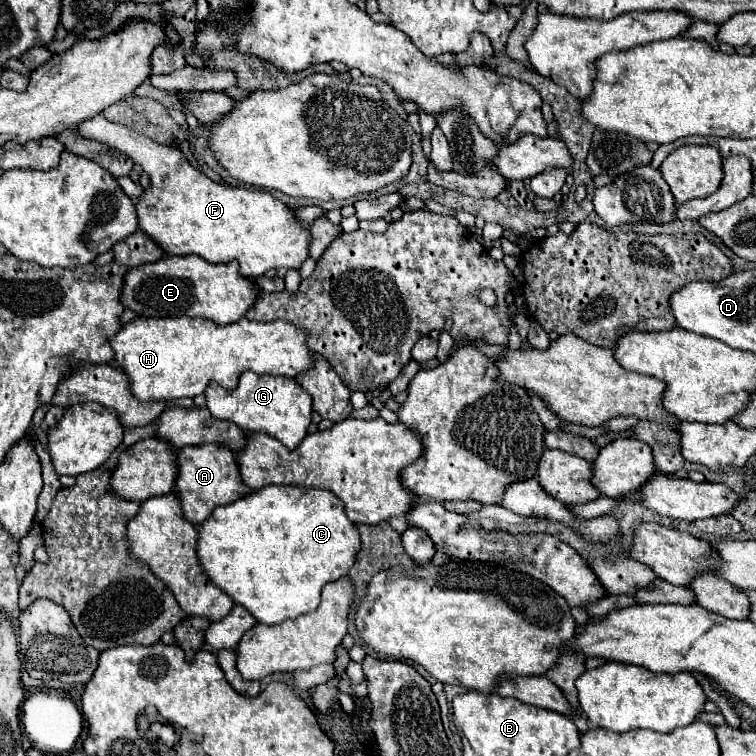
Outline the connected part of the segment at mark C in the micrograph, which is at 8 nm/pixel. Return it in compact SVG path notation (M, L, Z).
M266 486L232 504L218 506L198 526L198 558L210 580L236 604L248 608L258 622L280 624L318 608L322 586L348 574L360 550L360 534L344 512L344 502L322 488Z

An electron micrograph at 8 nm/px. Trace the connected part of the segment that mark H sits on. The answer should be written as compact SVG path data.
M146 318L132 320L110 340L116 362L130 378L130 388L142 402L174 402L202 394L208 382L236 388L242 372L280 374L296 378L312 370L316 352L308 346L308 332L292 322L254 322L242 318L236 324L216 324L202 318Z

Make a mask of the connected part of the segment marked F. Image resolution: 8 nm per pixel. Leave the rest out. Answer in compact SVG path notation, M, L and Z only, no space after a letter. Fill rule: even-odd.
M102 114L82 122L82 126L76 126L76 128L84 138L106 142L106 144L114 146L118 152L128 154L150 176L152 186L148 190L144 190L140 202L136 204L138 222L140 222L140 230L144 230L146 234L152 234L152 238L156 238L156 242L160 242L160 246L164 248L166 254L172 254L172 256L174 254L198 254L212 264L224 264L230 260L238 260L240 274L246 278L262 276L270 268L300 270L302 262L310 256L310 252L308 252L310 242L312 242L310 228L304 228L300 224L300 220L294 216L294 210L290 210L284 202L276 200L272 194L232 186L226 182L214 182L200 170L196 170L188 162L188 158L182 154L180 148L158 144L152 138L148 138L136 130L124 128L120 124L112 124Z

